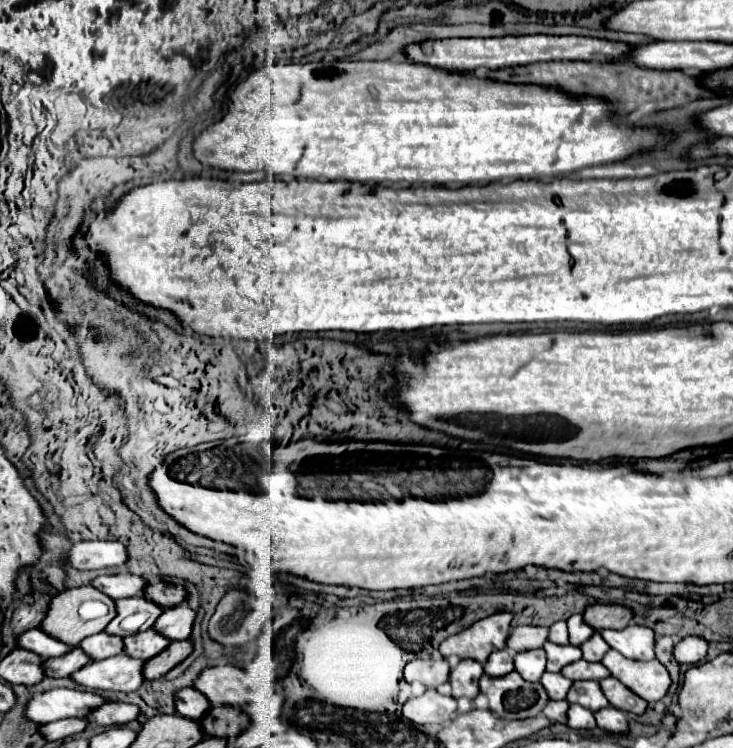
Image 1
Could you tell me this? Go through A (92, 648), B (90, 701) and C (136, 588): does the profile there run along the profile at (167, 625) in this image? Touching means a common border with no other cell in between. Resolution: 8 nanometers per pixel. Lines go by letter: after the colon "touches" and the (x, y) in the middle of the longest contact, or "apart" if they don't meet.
A: apart
B: apart
C: apart

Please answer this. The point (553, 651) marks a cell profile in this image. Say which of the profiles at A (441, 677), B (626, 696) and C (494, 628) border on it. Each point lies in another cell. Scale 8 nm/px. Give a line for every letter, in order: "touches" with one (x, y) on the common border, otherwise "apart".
A: apart
B: apart
C: apart

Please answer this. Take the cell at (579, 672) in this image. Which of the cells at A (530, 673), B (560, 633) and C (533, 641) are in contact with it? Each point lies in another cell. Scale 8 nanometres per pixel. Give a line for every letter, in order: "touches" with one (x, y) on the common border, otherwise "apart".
A: apart
B: apart
C: apart

